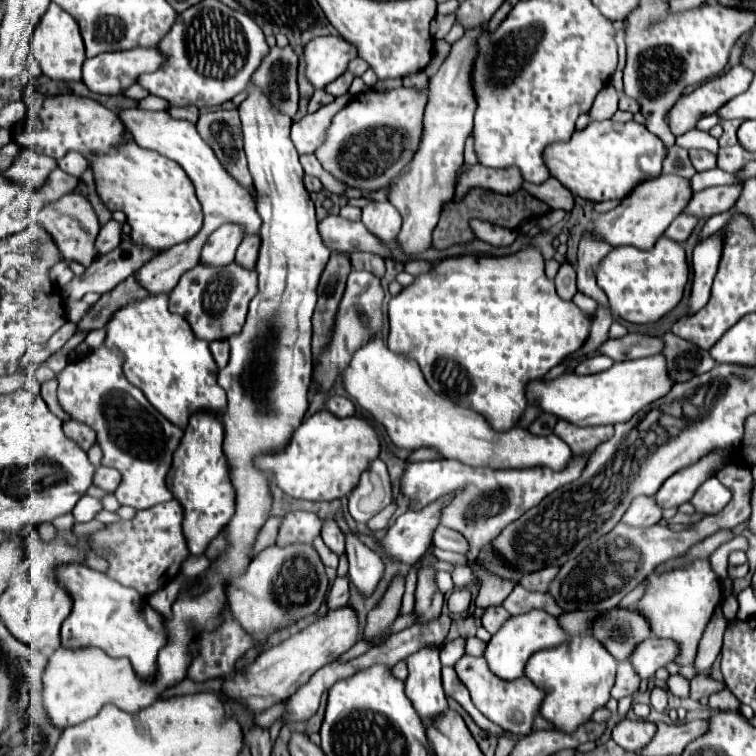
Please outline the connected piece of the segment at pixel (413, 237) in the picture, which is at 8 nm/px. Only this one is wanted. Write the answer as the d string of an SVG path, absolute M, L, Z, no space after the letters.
M484 27L466 29L464 37L452 45L450 55L440 65L438 73L430 79L430 99L424 113L424 137L416 151L410 171L390 183L388 201L402 215L402 229L398 245L406 255L418 255L432 245L432 231L440 217L440 207L454 197L456 171L464 163L464 141L472 131L476 111L476 95L472 89L472 65L476 63L478 37Z

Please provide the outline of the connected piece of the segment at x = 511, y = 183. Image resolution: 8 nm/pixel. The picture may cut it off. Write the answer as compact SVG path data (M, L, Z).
M476 163L458 181L456 199L462 199L464 191L468 191L468 187L484 187L484 189L492 189L496 193L514 193L522 187L522 183L524 183L524 179L516 167L506 167L500 171L500 169L492 169L492 167L484 167L484 165Z

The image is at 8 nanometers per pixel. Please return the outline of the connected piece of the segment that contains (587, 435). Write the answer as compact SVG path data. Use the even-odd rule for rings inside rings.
M558 421L554 427L554 433L568 443L568 447L574 453L592 453L600 443L608 441L614 435L612 425L600 425L600 427L574 427L572 423Z

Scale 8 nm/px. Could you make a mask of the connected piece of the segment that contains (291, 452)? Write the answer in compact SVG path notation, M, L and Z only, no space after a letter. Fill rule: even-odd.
M322 409L302 421L298 431L294 433L288 447L284 447L278 453L266 455L256 459L256 467L262 471L272 471L272 481L290 497L294 499L308 499L308 501L332 501L346 497L360 481L360 475L368 471L372 461L376 461L380 455L380 437L374 431L374 427L360 419L360 417L336 417L330 411Z

